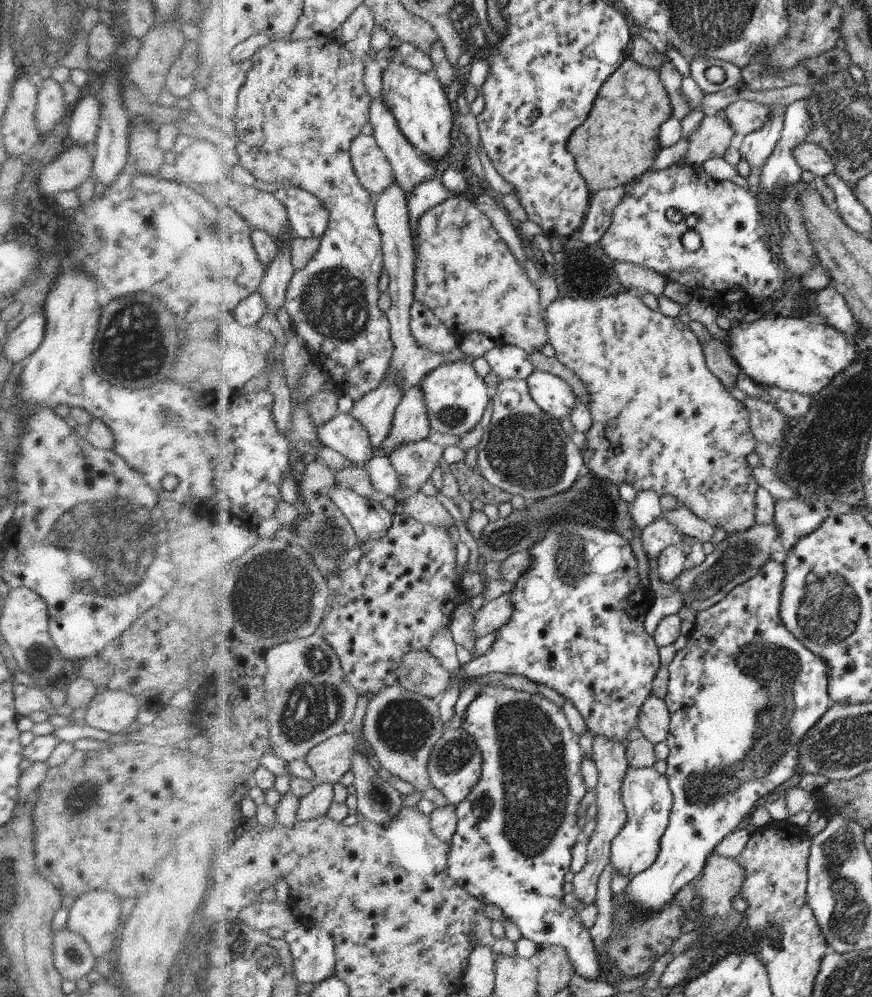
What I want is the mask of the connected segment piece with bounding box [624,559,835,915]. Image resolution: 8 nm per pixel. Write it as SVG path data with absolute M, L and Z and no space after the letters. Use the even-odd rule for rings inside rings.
M772 559L762 571L754 576L753 579L739 585L733 589L723 600L720 600L714 607L701 611L695 618L694 629L687 636L688 644L674 656L674 660L669 666L669 682L665 704L669 708L671 717L669 735L665 741L669 747L669 756L667 759L668 769L666 770L666 779L669 781L669 788L673 792L672 815L669 817L669 824L666 828L665 835L661 839L661 847L653 867L635 875L631 878L624 894L627 901L635 908L637 913L653 914L654 911L661 911L663 907L675 898L675 895L686 886L690 881L700 878L709 861L709 857L714 854L716 846L731 834L734 829L750 814L752 806L756 800L760 800L766 794L770 794L774 788L784 784L796 770L796 756L800 758L800 748L798 742L806 736L808 732L822 716L835 704L826 692L826 686L829 686L828 668L826 662L810 651L792 632L785 628L781 620L781 593L784 591L786 570L784 564L773 561Z

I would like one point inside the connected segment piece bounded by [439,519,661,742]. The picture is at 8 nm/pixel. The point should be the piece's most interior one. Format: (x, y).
(577, 627)

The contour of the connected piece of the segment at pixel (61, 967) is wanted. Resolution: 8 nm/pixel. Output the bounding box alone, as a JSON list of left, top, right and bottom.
[53,927,95,981]

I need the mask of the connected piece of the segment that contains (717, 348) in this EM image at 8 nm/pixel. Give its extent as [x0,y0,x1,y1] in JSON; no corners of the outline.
[703,338,741,388]

